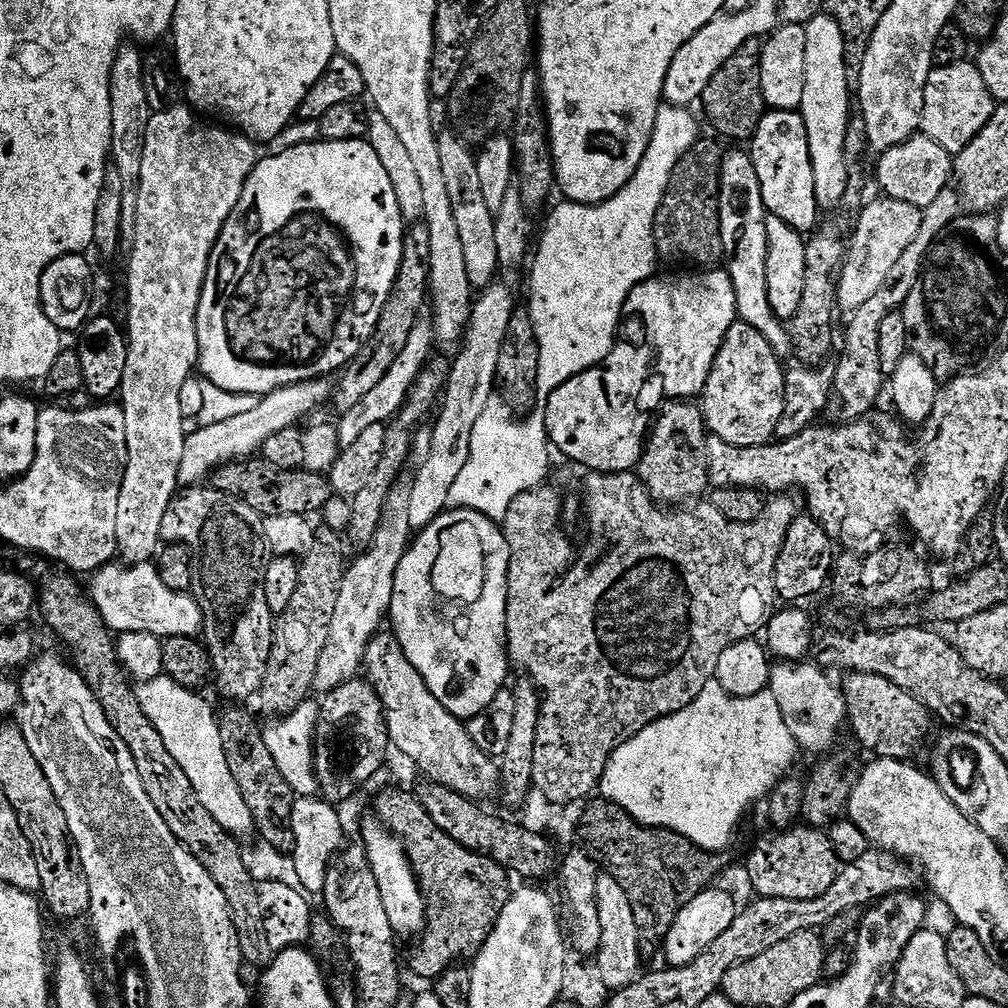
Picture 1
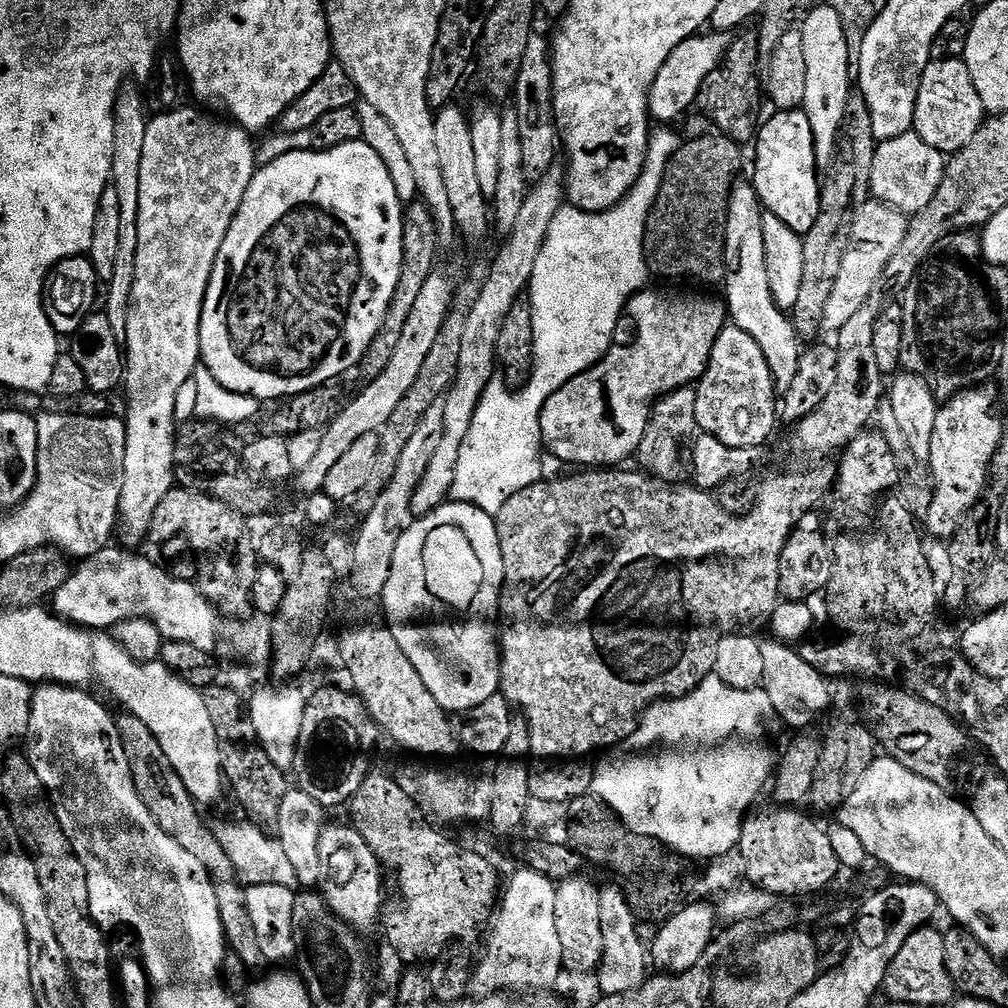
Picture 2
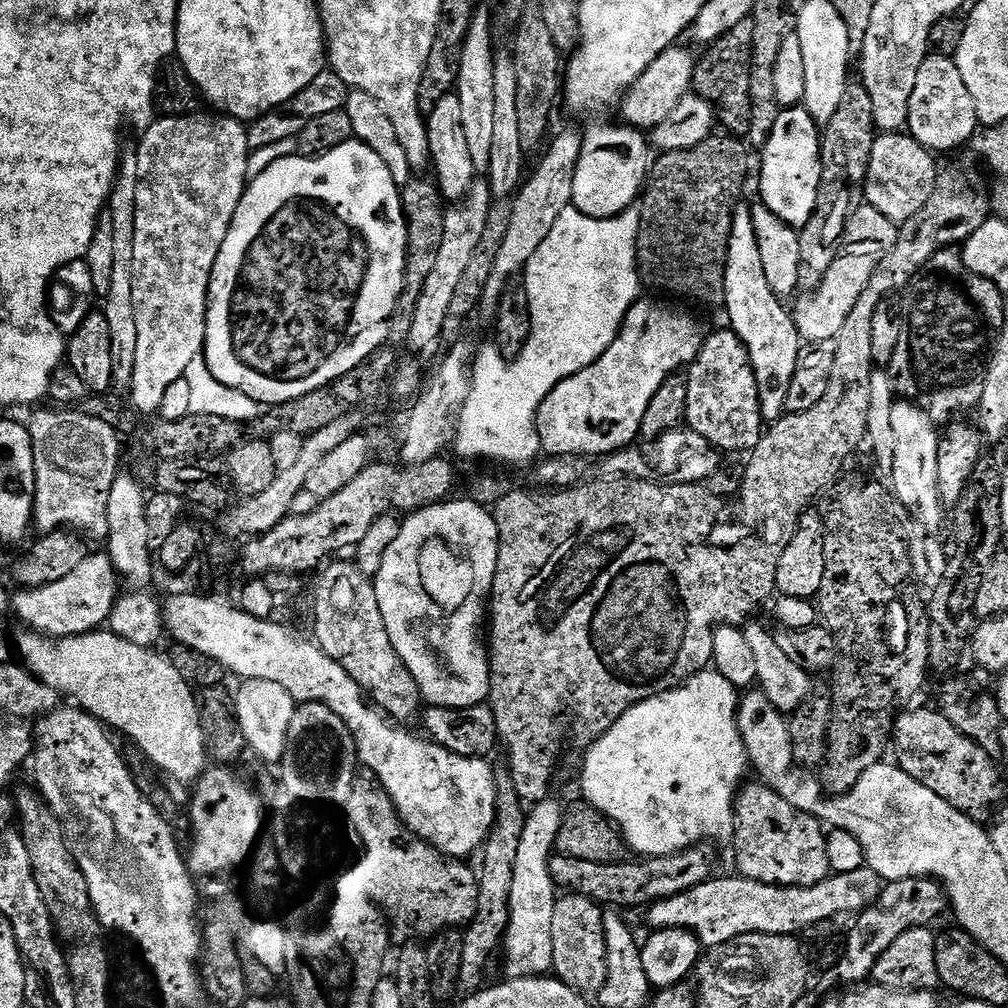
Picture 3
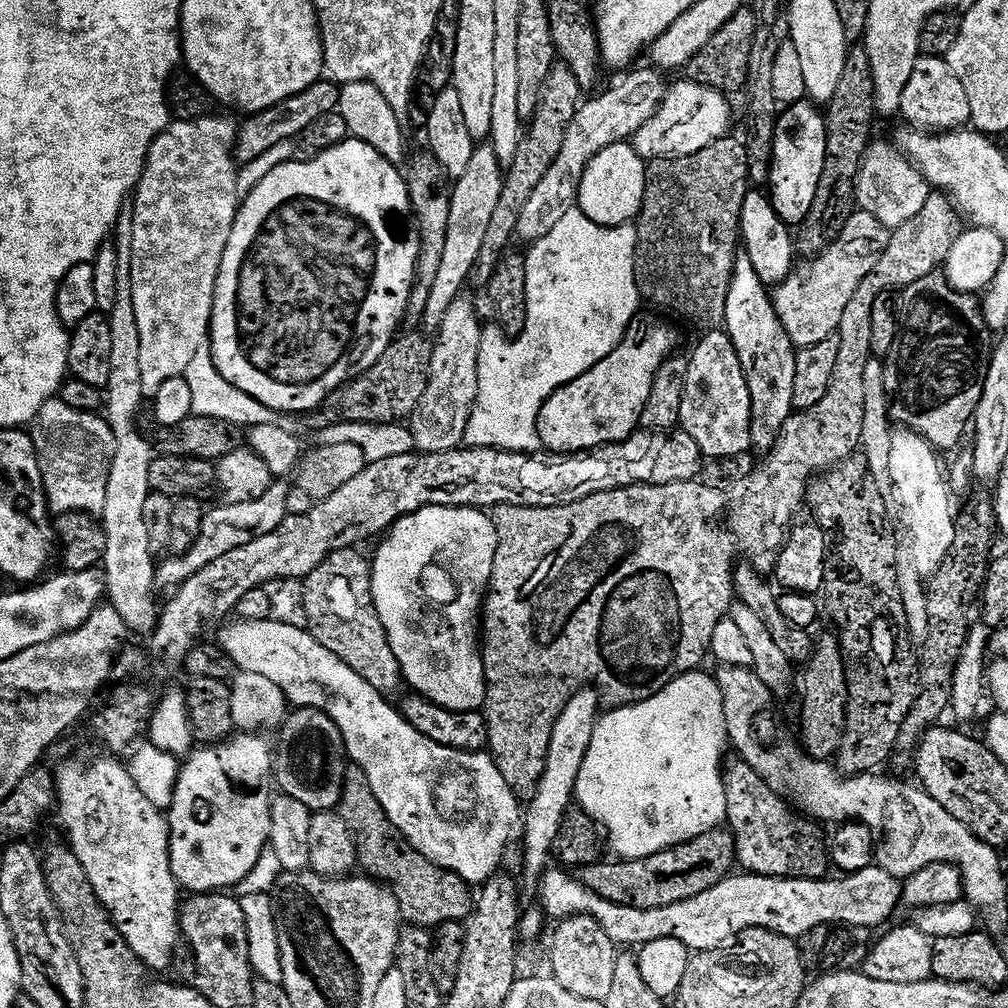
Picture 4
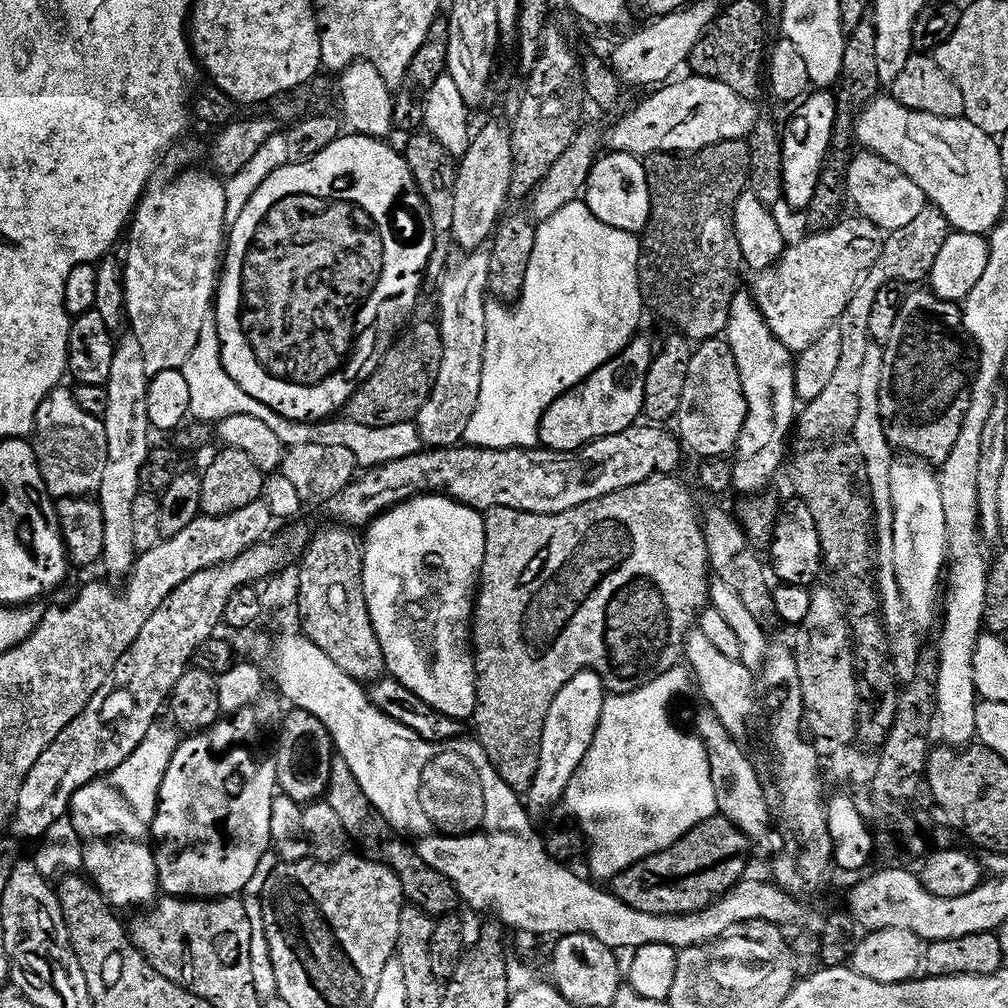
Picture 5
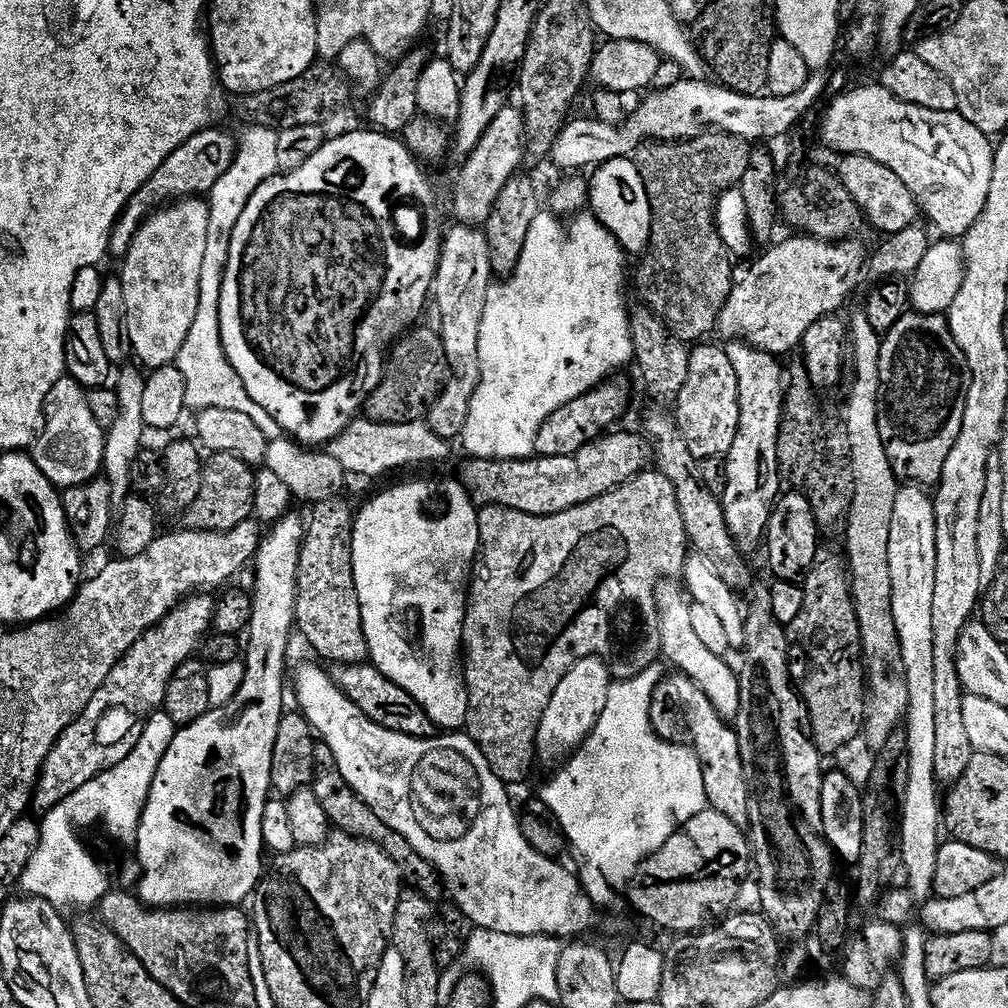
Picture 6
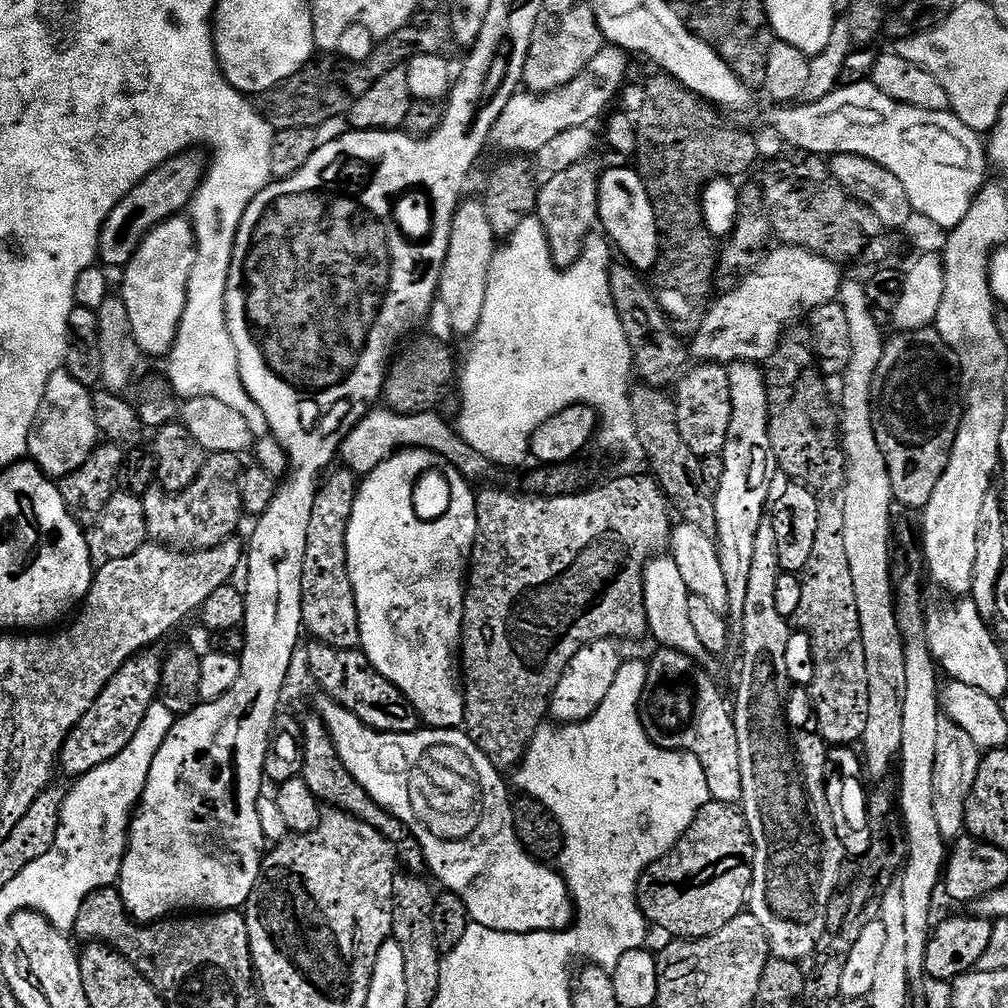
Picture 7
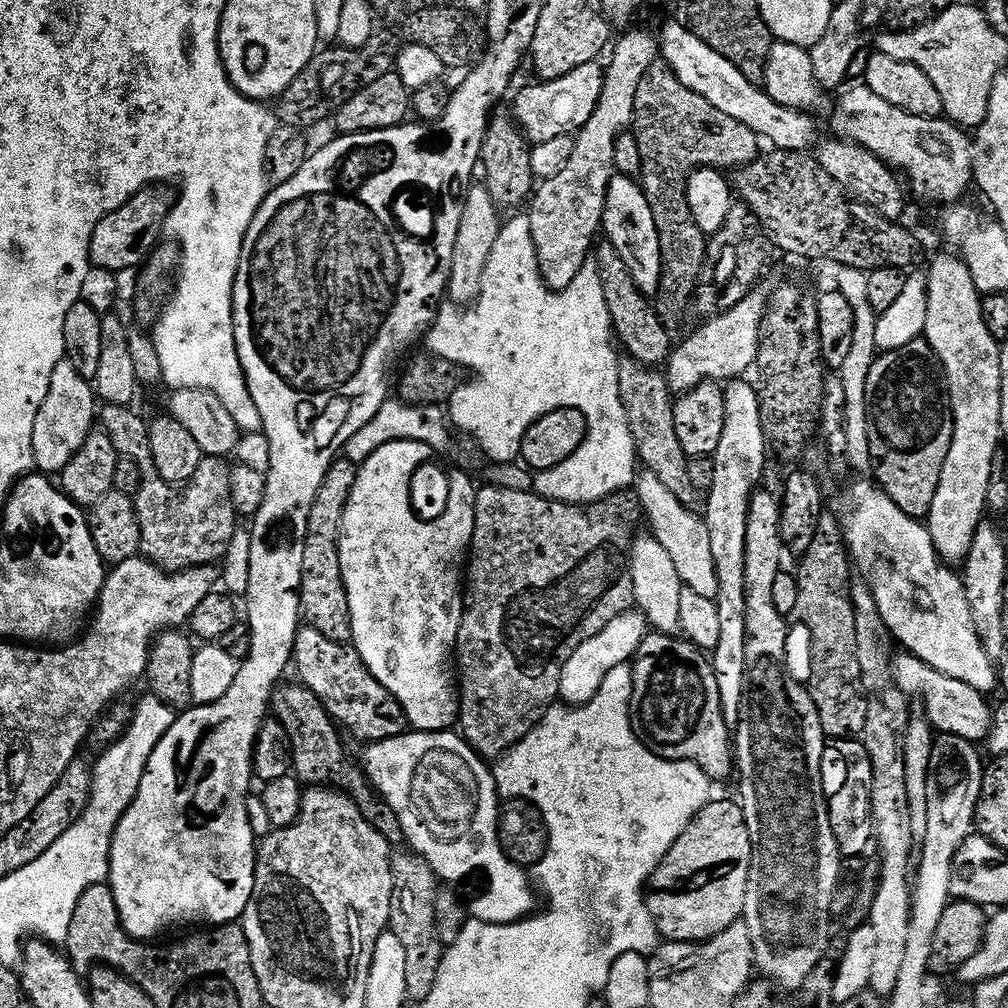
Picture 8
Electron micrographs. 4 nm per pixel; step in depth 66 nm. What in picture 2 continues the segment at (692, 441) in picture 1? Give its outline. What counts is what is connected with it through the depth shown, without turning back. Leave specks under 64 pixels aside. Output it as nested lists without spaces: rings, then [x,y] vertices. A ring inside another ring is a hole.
[[[685,386],[665,392],[652,406],[648,414],[648,425],[640,443],[638,453],[639,467],[645,473],[651,474],[661,482],[676,482],[680,475],[686,472],[686,442],[697,435],[694,402],[696,401],[695,387]]]

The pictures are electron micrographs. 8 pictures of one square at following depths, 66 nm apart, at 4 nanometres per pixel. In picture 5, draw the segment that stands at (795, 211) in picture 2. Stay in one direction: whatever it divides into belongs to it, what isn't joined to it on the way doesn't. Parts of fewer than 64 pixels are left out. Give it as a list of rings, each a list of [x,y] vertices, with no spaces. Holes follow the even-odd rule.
[[[816,90],[801,100],[804,101],[801,102],[796,116],[789,118],[788,125],[783,125],[780,141],[783,154],[782,198],[785,205],[788,204],[800,212],[805,211],[813,200],[814,190],[817,189],[820,174],[824,170],[822,162],[828,154],[828,147],[832,144],[832,128],[837,127],[836,97],[831,91]]]

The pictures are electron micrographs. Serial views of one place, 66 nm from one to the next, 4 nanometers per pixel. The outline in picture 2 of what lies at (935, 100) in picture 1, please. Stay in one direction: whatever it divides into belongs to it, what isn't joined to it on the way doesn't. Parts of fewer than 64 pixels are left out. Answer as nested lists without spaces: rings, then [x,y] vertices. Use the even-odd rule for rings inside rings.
[[[963,59],[932,60],[928,63],[918,86],[918,102],[914,106],[912,123],[914,131],[923,140],[945,154],[960,152],[966,142],[978,134],[985,119],[982,98],[978,98],[978,90],[974,90],[974,80],[970,78],[970,70]]]

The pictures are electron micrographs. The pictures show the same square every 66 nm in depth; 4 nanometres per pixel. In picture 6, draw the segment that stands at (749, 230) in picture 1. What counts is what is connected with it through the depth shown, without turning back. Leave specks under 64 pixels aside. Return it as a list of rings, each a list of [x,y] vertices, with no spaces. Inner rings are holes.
[[[732,342],[726,351],[730,362],[734,362],[734,374],[738,374],[738,398],[740,399],[740,417],[738,434],[734,434],[734,446],[730,446],[726,457],[726,486],[722,493],[722,503],[726,514],[726,526],[735,538],[740,551],[751,554],[756,547],[761,547],[766,536],[768,519],[772,517],[772,507],[781,495],[780,479],[782,473],[778,462],[778,434],[784,417],[784,390],[786,376],[780,372],[781,361],[770,352],[763,352],[747,342]]]

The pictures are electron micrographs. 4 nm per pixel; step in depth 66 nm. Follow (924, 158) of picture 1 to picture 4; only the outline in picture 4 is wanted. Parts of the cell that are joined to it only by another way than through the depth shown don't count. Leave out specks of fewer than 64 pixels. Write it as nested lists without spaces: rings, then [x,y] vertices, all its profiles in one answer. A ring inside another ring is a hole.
[[[895,143],[869,144],[856,179],[856,204],[859,211],[874,214],[874,218],[878,218],[882,226],[895,230],[910,222],[910,218],[915,218],[922,211],[929,194],[928,180]]]

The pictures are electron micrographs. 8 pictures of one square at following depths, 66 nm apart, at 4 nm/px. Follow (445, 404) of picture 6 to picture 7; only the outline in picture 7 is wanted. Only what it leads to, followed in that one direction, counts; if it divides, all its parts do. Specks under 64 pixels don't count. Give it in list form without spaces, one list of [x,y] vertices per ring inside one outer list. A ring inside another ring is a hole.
[[[465,199],[454,214],[450,246],[446,250],[446,262],[440,279],[439,303],[448,311],[448,324],[464,338],[471,337],[486,306],[486,286],[490,278],[490,262],[498,247],[498,238],[486,218],[483,203],[479,199]]]

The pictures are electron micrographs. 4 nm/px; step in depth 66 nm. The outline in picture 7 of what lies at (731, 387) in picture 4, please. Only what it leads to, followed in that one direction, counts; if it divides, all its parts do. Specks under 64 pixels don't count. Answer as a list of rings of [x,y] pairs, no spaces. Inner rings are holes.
[[[707,362],[697,363],[695,367],[693,372],[691,369],[679,381],[675,389],[677,392],[674,392],[678,414],[678,434],[682,434],[686,446],[690,446],[690,450],[694,450],[696,456],[701,458],[720,456],[726,446],[726,438],[730,434],[730,418],[732,417],[728,368],[723,364]]]

